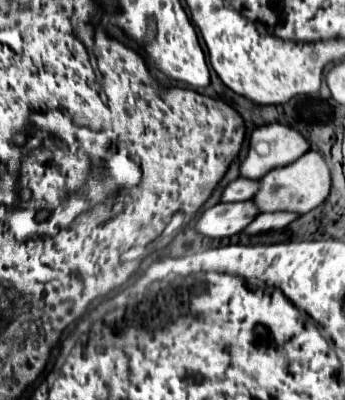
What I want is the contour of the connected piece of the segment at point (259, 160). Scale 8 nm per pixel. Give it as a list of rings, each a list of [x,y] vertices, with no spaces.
[[[265,124],[253,130],[249,152],[239,166],[239,176],[259,180],[265,172],[295,162],[309,150],[307,140],[283,124]]]

